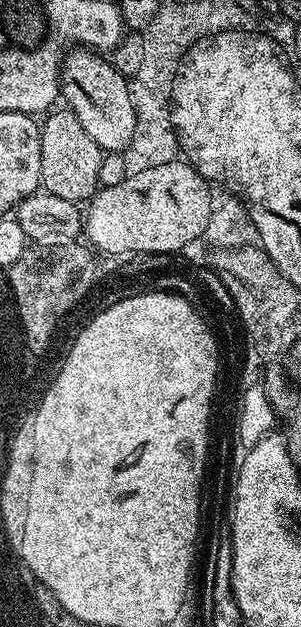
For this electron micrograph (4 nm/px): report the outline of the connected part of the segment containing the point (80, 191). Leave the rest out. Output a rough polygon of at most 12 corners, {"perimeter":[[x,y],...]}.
{"perimeter":[[78,116],[43,119],[40,180],[62,200],[87,203],[105,151]]}

